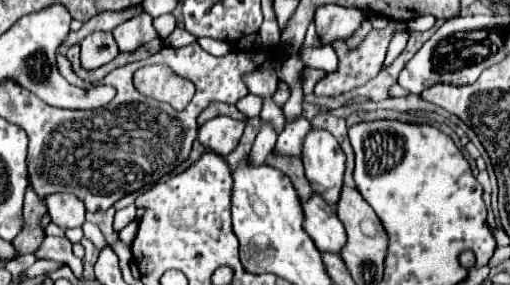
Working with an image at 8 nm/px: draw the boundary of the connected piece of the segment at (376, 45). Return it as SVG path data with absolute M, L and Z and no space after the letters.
M389 20L389 26L387 28L381 28L381 30L375 30L371 28L371 32L363 38L363 42L357 46L357 48L349 48L343 40L335 40L331 46L333 50L337 52L337 58L339 58L339 66L335 72L329 72L325 74L317 86L315 86L315 96L339 96L339 94L345 94L345 92L351 92L353 88L357 86L363 86L365 82L369 82L371 78L375 78L381 68L383 68L383 62L385 62L385 54L387 54L387 48L389 48L389 42L393 38L395 32L405 32L407 30L407 22L397 22L397 20Z

